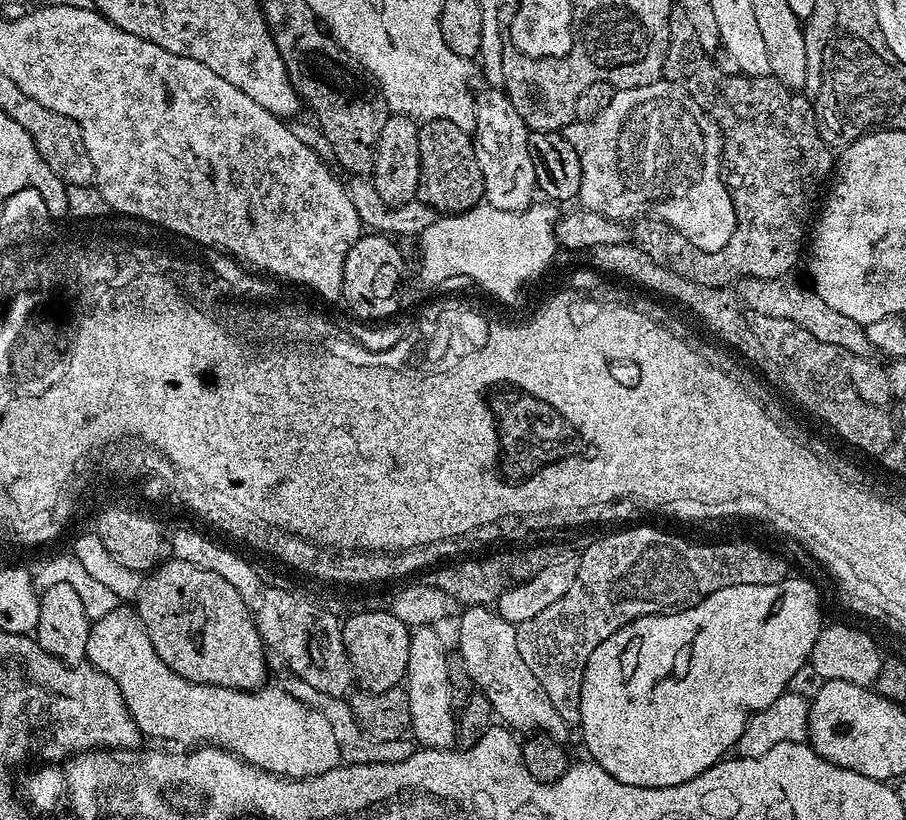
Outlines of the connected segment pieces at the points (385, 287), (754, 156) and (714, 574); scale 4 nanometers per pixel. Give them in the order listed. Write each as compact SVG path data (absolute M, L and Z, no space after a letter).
M364 234L360 239L350 246L350 250L344 259L344 290L342 293L343 303L348 303L348 308L356 316L361 316L364 320L374 320L374 322L384 322L384 312L392 312L396 308L396 280L404 276L401 263L400 248L392 245L393 242L387 235Z
M674 6L670 10L670 46L664 63L663 79L682 86L682 90L686 90L690 98L698 101L712 117L712 121L719 126L722 137L720 154L722 175L725 184L732 183L732 191L729 194L734 202L736 229L730 242L722 246L723 252L728 252L728 264L720 264L720 260L716 260L716 268L712 268L708 276L716 276L716 288L735 285L741 275L739 272L743 264L745 277L788 276L791 268L800 260L800 251L803 248L805 251L806 233L809 231L810 217L813 215L812 203L815 202L824 179L826 184L833 171L834 156L828 153L828 148L820 137L822 128L818 123L813 101L809 97L788 88L770 74L746 76L735 71L723 72L712 59L710 53L702 46L702 42L698 42L698 34L694 31L686 10Z
M624 526L621 532L612 532L609 536L604 536L601 540L596 540L584 553L579 553L578 574L574 578L574 583L570 586L570 590L566 590L566 594L562 594L562 598L558 598L558 602L546 606L546 610L542 610L542 614L538 614L538 618L530 618L530 622L522 622L516 625L516 641L518 642L518 654L522 654L522 658L526 661L526 666L530 666L530 671L534 673L534 678L538 678L538 682L542 682L542 690L546 690L546 695L550 697L550 702L554 702L554 710L558 710L558 718L562 718L562 722L569 726L576 726L580 723L580 707L582 706L582 678L586 670L586 664L590 658L590 654L594 654L594 650L602 642L606 642L606 638L610 638L610 634L614 634L622 626L626 626L630 622L634 622L643 616L663 616L669 612L680 612L683 608L694 606L698 602L702 602L710 594L714 594L714 590L726 590L726 586L770 586L774 582L782 582L787 580L790 575L788 564L780 556L775 556L774 551L767 547L756 544L695 544L692 540L683 540L680 536L675 536L672 532L663 532L660 528L636 528L640 526Z

